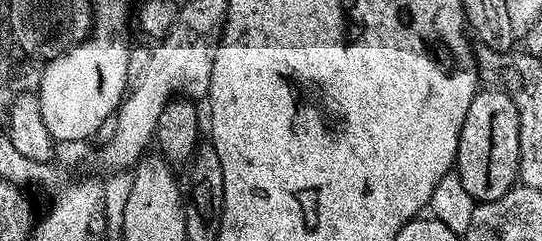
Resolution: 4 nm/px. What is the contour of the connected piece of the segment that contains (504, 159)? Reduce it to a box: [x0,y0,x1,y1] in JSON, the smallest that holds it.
[453,89,519,204]

